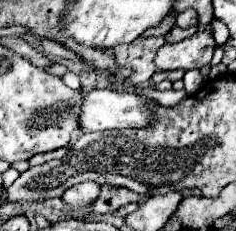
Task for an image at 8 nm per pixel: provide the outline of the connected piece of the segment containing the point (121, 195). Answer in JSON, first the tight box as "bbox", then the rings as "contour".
{"bbox":[89,185,143,213],"contour":[[[101,185],[99,197],[89,205],[91,213],[115,213],[119,207],[127,203],[139,203],[143,201],[143,195],[137,195],[125,187],[113,187],[113,185]]]}

